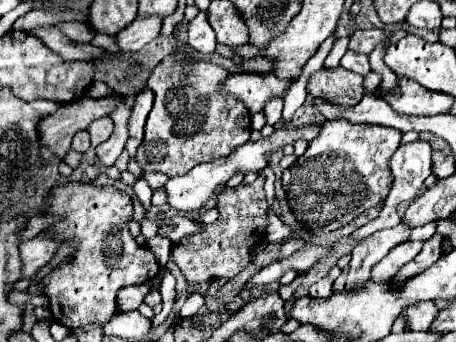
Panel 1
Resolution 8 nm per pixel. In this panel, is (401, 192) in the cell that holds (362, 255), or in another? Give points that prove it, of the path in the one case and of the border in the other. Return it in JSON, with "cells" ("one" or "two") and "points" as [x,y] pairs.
{"cells":"two","points":[[361,240],[369,238],[373,233],[376,233],[377,231],[393,228],[396,227],[398,224],[402,224]]}

